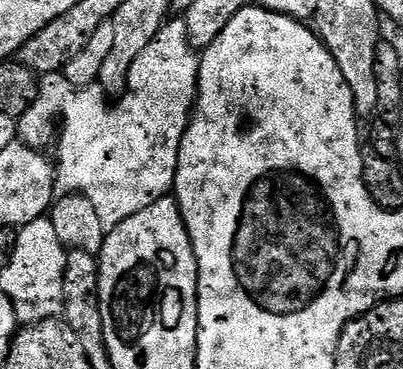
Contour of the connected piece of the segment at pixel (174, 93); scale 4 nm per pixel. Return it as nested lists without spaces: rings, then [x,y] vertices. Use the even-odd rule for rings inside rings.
[[[170,19],[159,30],[159,34],[155,34],[155,38],[151,42],[151,46],[147,46],[147,50],[143,50],[143,54],[139,54],[139,58],[135,58],[135,62],[131,66],[131,74],[129,75],[129,87],[124,96],[116,101],[114,108],[108,108],[107,97],[100,87],[75,89],[66,82],[61,72],[52,72],[50,76],[40,77],[37,86],[37,101],[31,106],[31,110],[27,110],[27,114],[19,117],[19,136],[24,143],[30,148],[38,150],[44,149],[44,144],[49,143],[53,138],[53,127],[57,124],[57,119],[61,119],[61,137],[57,140],[57,156],[55,155],[55,188],[61,194],[80,194],[91,202],[91,206],[95,206],[95,210],[99,214],[102,224],[106,229],[114,228],[119,222],[123,222],[127,218],[131,218],[131,214],[139,214],[139,210],[147,210],[147,206],[151,206],[155,202],[166,199],[172,193],[173,183],[175,182],[175,174],[177,173],[177,159],[179,158],[179,146],[183,142],[185,132],[189,128],[189,117],[193,114],[193,106],[197,103],[197,79],[199,78],[199,52],[198,49],[191,46],[189,35],[187,34],[187,26],[184,19]]]

